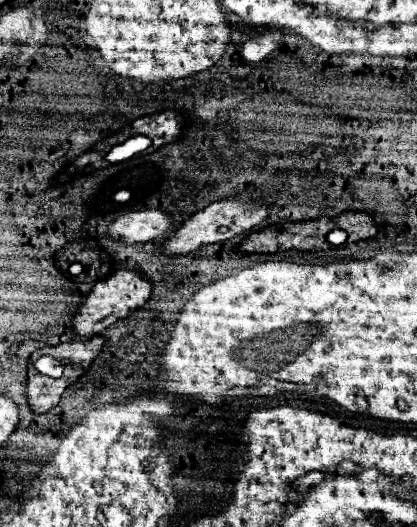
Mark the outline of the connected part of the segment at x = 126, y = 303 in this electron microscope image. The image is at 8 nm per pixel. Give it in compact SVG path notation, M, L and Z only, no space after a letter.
M132 270L114 272L106 280L100 280L92 286L92 290L88 292L88 296L84 298L84 302L80 304L78 312L72 318L72 332L80 338L92 338L102 334L116 320L126 318L130 312L140 308L150 298L150 290L152 290L150 282L142 278L138 272L132 272Z

